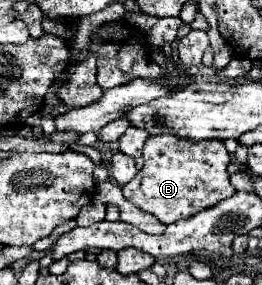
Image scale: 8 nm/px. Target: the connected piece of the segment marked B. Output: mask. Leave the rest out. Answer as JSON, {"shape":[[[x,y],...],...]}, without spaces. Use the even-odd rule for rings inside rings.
{"shape":[[[164,133],[148,137],[142,157],[144,167],[128,185],[122,187],[124,197],[166,225],[196,215],[236,193],[230,183],[230,155],[224,147],[224,141],[210,139],[194,143]]]}

